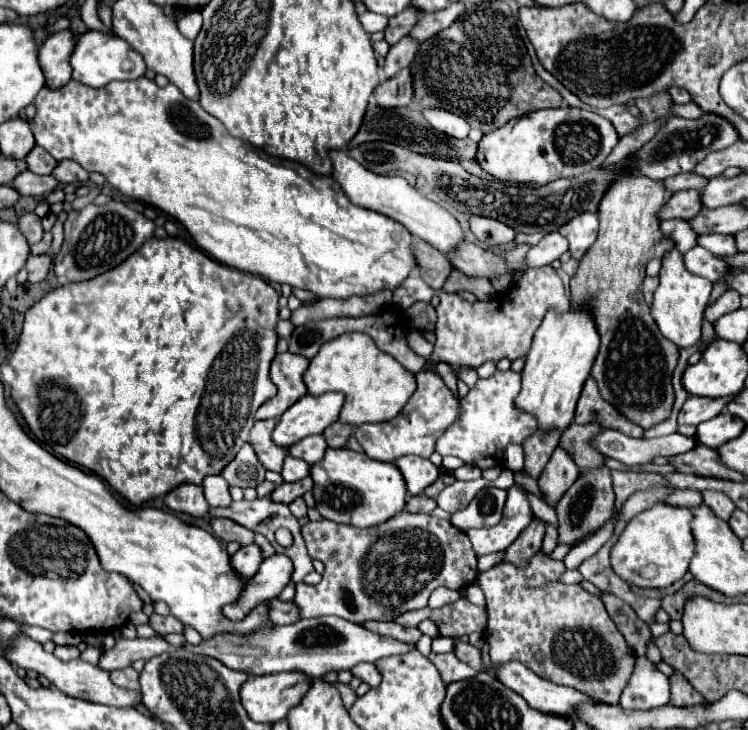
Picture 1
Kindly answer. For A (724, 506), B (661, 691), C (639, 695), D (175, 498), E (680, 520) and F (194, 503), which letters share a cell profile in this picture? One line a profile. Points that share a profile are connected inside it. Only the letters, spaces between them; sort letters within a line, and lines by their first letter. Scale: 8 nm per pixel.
A
B C
D F
E

